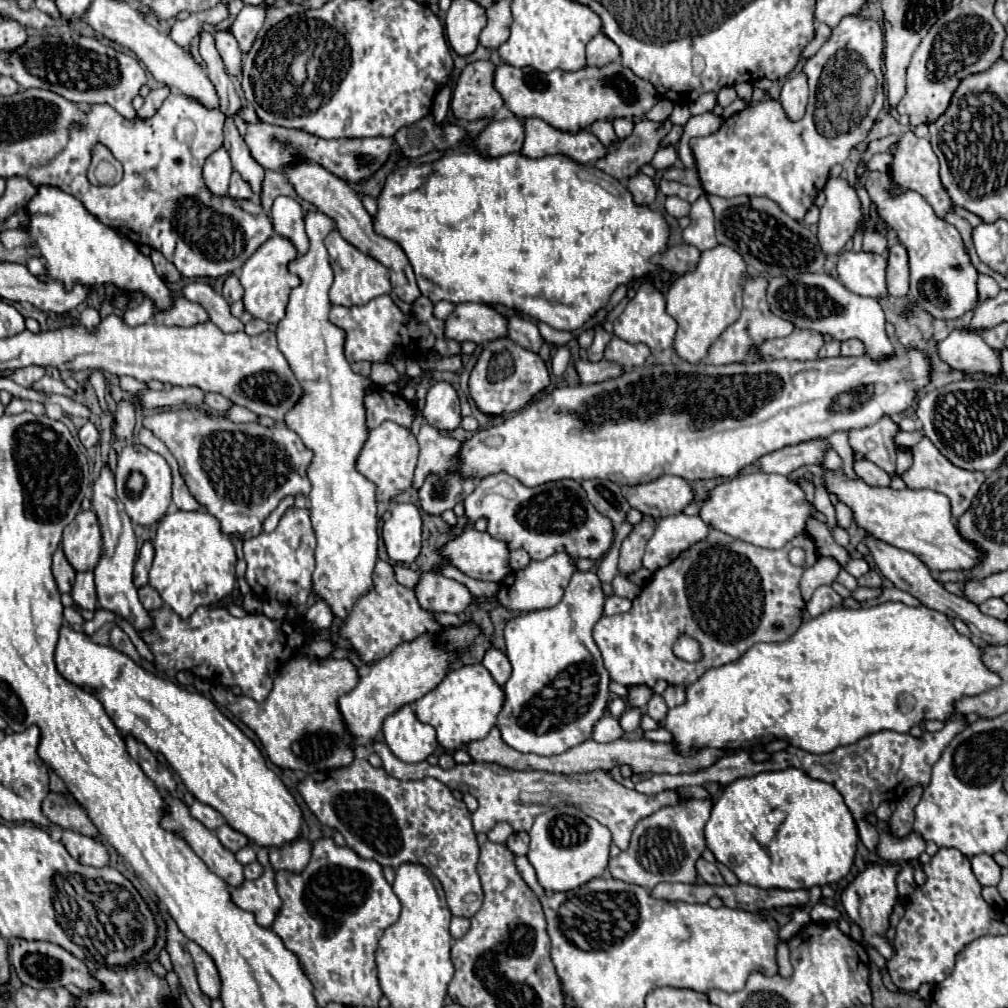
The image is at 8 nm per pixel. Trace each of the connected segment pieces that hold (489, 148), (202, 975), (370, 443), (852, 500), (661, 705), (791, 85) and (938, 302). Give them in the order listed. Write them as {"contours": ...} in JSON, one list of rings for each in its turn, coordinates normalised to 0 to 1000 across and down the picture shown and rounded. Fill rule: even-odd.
{"contours":[[[[513,116],[487,120],[479,132],[473,134],[473,142],[467,142],[469,148],[473,148],[479,154],[503,154],[503,152],[515,152],[521,138],[521,126],[519,120]]],[[[188,934],[186,939],[188,939],[188,945],[189,945],[191,953],[193,953],[193,963],[195,963],[195,971],[197,971],[199,983],[201,983],[205,989],[209,989],[209,991],[217,989],[219,971],[217,971],[217,965],[215,965],[215,959],[213,959],[209,947],[207,947],[205,943],[201,943],[201,941],[199,941],[195,936],[191,936],[191,934]]],[[[382,418],[366,428],[366,436],[354,455],[354,465],[372,479],[375,498],[388,497],[390,493],[398,491],[402,485],[408,483],[410,467],[414,463],[414,453],[416,453],[416,441],[412,432],[404,424],[398,424],[390,418]]],[[[818,465],[816,481],[818,481],[820,489],[830,491],[830,495],[846,507],[848,519],[860,531],[864,531],[866,535],[878,537],[878,539],[882,539],[890,545],[896,545],[896,547],[902,547],[902,549],[910,551],[924,566],[961,564],[961,563],[969,561],[973,551],[975,551],[969,543],[965,543],[965,539],[957,539],[957,535],[953,535],[953,531],[949,531],[949,521],[943,513],[941,495],[938,495],[938,491],[934,491],[930,487],[924,487],[924,485],[896,485],[896,487],[890,487],[886,483],[864,483],[852,473],[842,475],[836,467],[826,467],[826,465]]],[[[648,689],[648,691],[646,691],[646,695],[642,697],[642,709],[648,711],[650,715],[660,713],[660,709],[662,709],[662,699],[660,699],[660,695],[658,695],[656,689]]],[[[793,72],[789,74],[787,78],[783,78],[777,88],[775,88],[775,104],[779,108],[779,112],[785,116],[785,118],[795,118],[795,114],[799,112],[799,106],[801,106],[801,76],[799,72]]],[[[864,170],[858,188],[870,205],[872,215],[890,231],[902,253],[904,293],[908,299],[932,316],[949,316],[969,303],[969,267],[965,265],[951,229],[928,213],[924,203],[910,189],[888,193],[886,178],[880,170]]]]}

